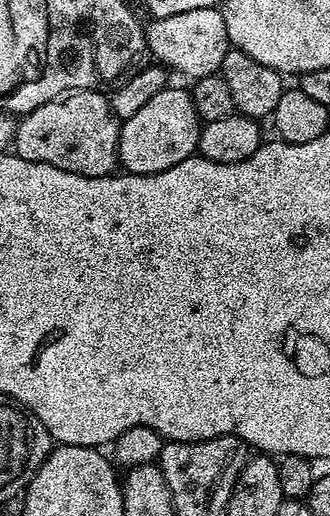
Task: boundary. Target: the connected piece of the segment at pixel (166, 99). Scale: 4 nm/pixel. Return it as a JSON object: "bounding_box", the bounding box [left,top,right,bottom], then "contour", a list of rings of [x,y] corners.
{"bounding_box":[119,87,202,176],"contour":[[[187,87],[163,88],[158,94],[154,94],[154,98],[150,98],[150,102],[146,102],[146,106],[142,106],[142,110],[138,110],[138,114],[121,123],[119,167],[133,176],[170,170],[170,166],[178,166],[178,162],[197,155],[201,127],[202,121],[194,110],[191,91]]]}

